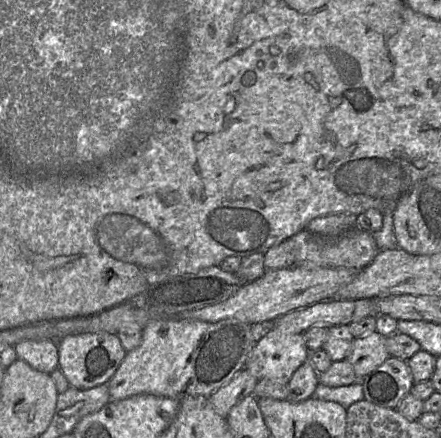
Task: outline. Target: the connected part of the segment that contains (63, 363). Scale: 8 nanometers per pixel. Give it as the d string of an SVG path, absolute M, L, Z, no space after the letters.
M108 332L71 334L63 337L57 343L58 367L70 386L81 390L107 383L127 353L118 335Z

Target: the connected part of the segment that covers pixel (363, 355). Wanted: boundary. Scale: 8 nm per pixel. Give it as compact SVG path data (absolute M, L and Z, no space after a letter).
M377 331L354 339L347 360L353 366L357 380L363 379L390 357L385 339L386 336Z

